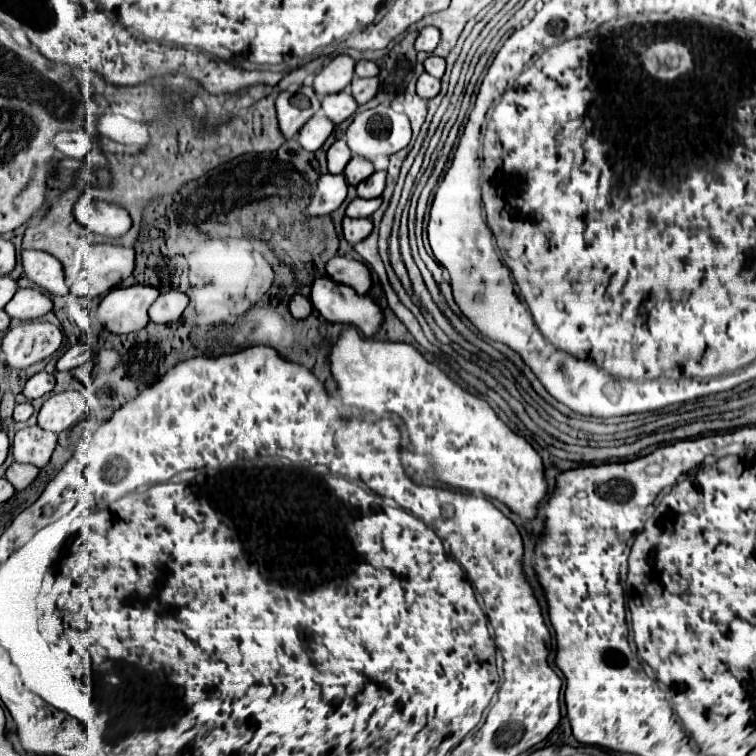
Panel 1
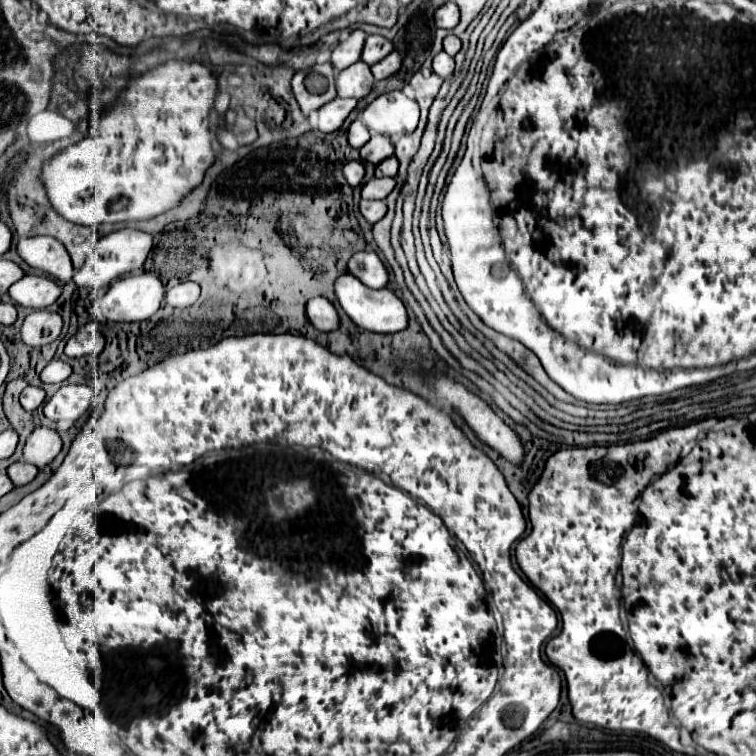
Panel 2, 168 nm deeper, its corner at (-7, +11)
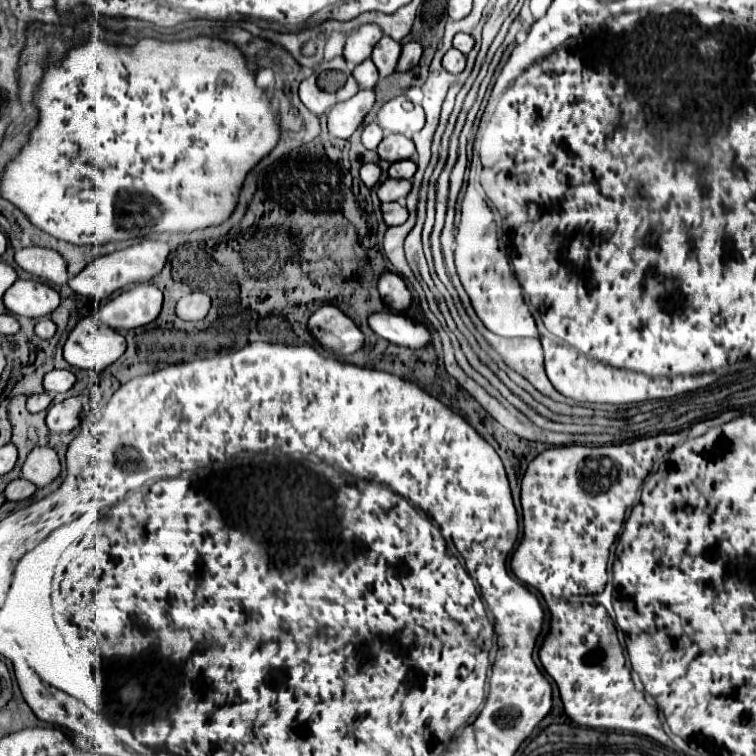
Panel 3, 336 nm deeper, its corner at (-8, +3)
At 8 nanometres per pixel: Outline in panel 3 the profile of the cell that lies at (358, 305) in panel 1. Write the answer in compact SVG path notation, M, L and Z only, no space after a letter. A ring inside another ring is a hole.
M371 311L367 317L367 323L371 331L389 343L409 347L409 349L421 349L431 343L429 331L421 325L411 321L403 313L395 311Z

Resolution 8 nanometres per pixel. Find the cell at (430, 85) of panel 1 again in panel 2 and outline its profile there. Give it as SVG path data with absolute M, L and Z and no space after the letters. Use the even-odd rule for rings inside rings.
M440 51L440 53L434 57L432 67L434 67L434 73L438 73L440 77L448 77L448 75L452 75L452 71L454 71L454 57L450 57L446 51Z

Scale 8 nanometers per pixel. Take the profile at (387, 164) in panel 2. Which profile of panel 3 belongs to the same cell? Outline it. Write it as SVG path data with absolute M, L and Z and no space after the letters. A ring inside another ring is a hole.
M405 159L405 161L391 163L389 177L393 177L393 179L411 179L415 175L415 171L417 171L417 165L413 161Z

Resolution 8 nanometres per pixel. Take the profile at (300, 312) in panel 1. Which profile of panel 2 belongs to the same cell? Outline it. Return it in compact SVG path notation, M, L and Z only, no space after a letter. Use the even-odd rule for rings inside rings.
M314 297L306 305L306 315L308 321L312 323L314 329L330 333L340 327L340 317L336 307L326 299L326 297Z

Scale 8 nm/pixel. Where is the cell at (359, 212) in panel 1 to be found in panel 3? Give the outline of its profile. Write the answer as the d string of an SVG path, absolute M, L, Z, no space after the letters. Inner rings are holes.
M387 179L379 185L377 189L377 197L381 203L387 203L387 201L399 201L403 199L407 193L411 191L411 181L405 181L405 179Z

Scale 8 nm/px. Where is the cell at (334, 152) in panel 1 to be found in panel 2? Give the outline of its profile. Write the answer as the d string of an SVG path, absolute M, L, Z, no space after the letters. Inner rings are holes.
M360 119L352 121L352 125L348 129L348 141L352 147L358 147L358 149L370 141L370 131L366 129L366 125Z

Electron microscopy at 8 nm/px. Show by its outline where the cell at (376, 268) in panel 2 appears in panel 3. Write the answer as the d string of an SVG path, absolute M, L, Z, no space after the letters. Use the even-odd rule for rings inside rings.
M383 271L381 275L377 275L377 291L389 309L401 311L411 303L411 291L397 273Z

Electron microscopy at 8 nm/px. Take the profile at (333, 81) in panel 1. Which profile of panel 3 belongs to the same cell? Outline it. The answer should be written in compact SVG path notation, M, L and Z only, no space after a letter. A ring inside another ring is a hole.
M363 25L357 33L351 33L347 37L343 57L349 61L349 65L359 65L361 61L369 59L375 43L383 37L381 29L377 25Z

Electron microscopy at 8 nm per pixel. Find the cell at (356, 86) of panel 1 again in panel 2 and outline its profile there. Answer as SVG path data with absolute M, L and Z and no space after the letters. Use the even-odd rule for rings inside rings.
M392 51L388 57L384 57L382 61L378 61L378 63L372 65L370 69L372 69L372 75L374 75L376 81L394 75L394 73L400 69L400 53L398 53L398 51Z

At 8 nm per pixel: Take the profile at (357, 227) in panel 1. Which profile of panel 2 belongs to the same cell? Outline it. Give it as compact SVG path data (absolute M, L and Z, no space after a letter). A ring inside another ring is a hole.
M360 201L360 211L370 223L376 223L386 215L388 207L386 201Z

